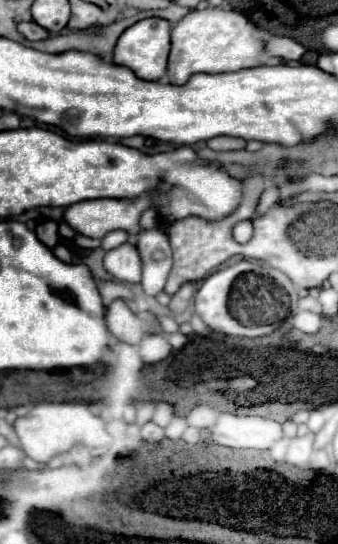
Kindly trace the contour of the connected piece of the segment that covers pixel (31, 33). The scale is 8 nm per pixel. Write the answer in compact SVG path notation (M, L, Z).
M29 21L29 23L19 23L17 25L17 31L25 37L25 39L29 39L29 41L39 41L39 39L47 39L47 31L41 27L41 25L37 25L35 21Z

